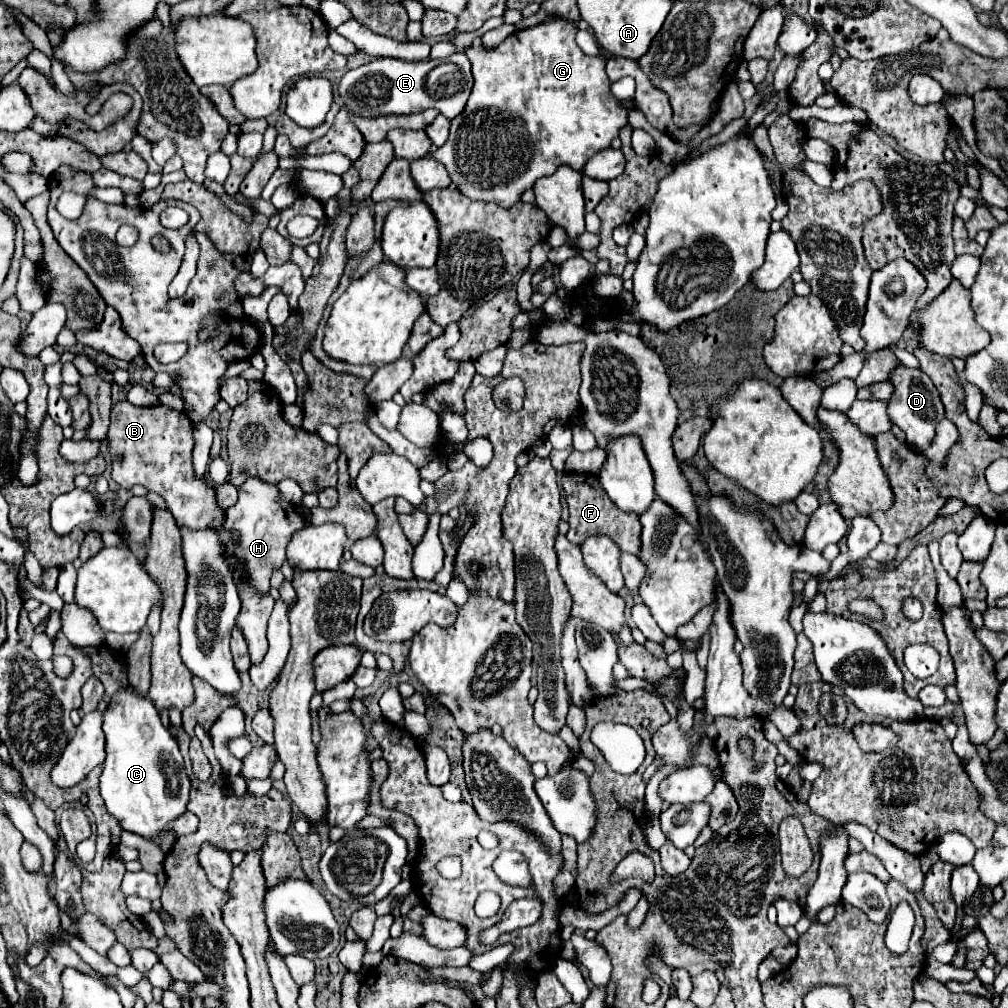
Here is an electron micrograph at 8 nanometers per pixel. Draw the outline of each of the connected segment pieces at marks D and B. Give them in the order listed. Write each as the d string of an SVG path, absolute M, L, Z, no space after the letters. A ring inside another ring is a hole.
M899 363L887 379L893 385L893 395L887 401L887 415L891 419L891 423L895 423L899 429L905 431L907 435L907 443L915 449L915 451L925 451L935 435L935 425L945 417L943 413L943 403L939 399L939 393L933 385L933 381L929 379L929 375L921 369L911 369L903 363Z
M129 401L111 405L109 455L113 461L113 481L123 489L143 485L147 491L159 493L179 525L185 527L219 527L223 531L225 513L217 507L215 491L197 479L193 469L193 423L191 419L167 405L135 407Z

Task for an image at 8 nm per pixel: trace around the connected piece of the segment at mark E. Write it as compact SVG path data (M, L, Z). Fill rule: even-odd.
M453 53L445 59L431 59L421 63L401 61L401 59L375 59L367 65L361 65L357 69L351 69L343 75L339 93L341 101L349 111L357 111L357 115L389 115L389 113L417 113L429 107L439 109L447 119L457 117L471 93L473 87L473 75L471 75L471 63L465 53ZM445 61L451 61L451 65L457 67L457 73L451 73L451 79L447 83L437 83L429 87L429 73L443 65Z

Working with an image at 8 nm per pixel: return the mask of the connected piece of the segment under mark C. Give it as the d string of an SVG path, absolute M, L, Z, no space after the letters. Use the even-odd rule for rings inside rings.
M123 685L117 691L117 695L109 697L103 731L107 737L107 745L105 745L107 759L103 763L103 775L101 775L101 797L105 799L107 811L119 821L123 829L131 833L143 835L147 839L161 835L169 821L185 813L191 791L191 779L185 773L183 757L175 737L161 723L159 711L151 703L151 699L147 695L137 695L129 685Z

